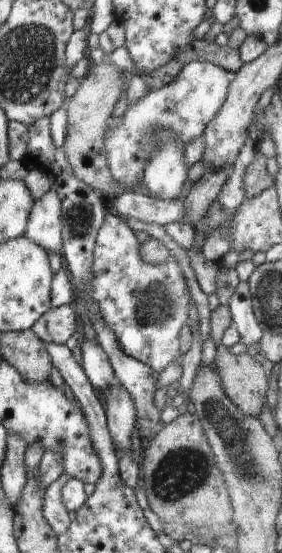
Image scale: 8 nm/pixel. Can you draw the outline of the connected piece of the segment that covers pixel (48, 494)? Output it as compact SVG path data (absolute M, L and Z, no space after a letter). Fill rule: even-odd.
M62 473L58 480L54 480L50 486L47 486L44 490L44 502L42 512L46 522L50 525L50 528L54 530L57 536L62 536L68 526L70 526L70 514L68 514L67 508L62 502L62 488L66 482L70 480L70 476L66 473Z

